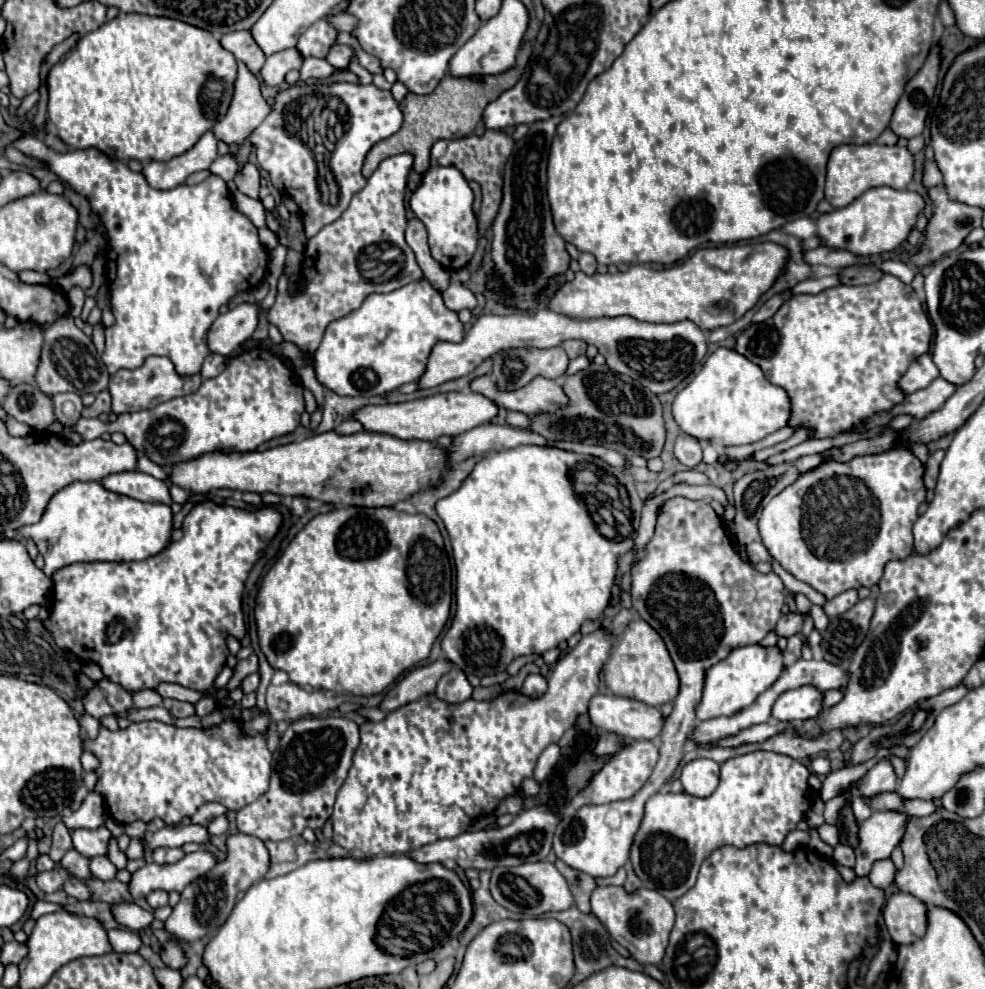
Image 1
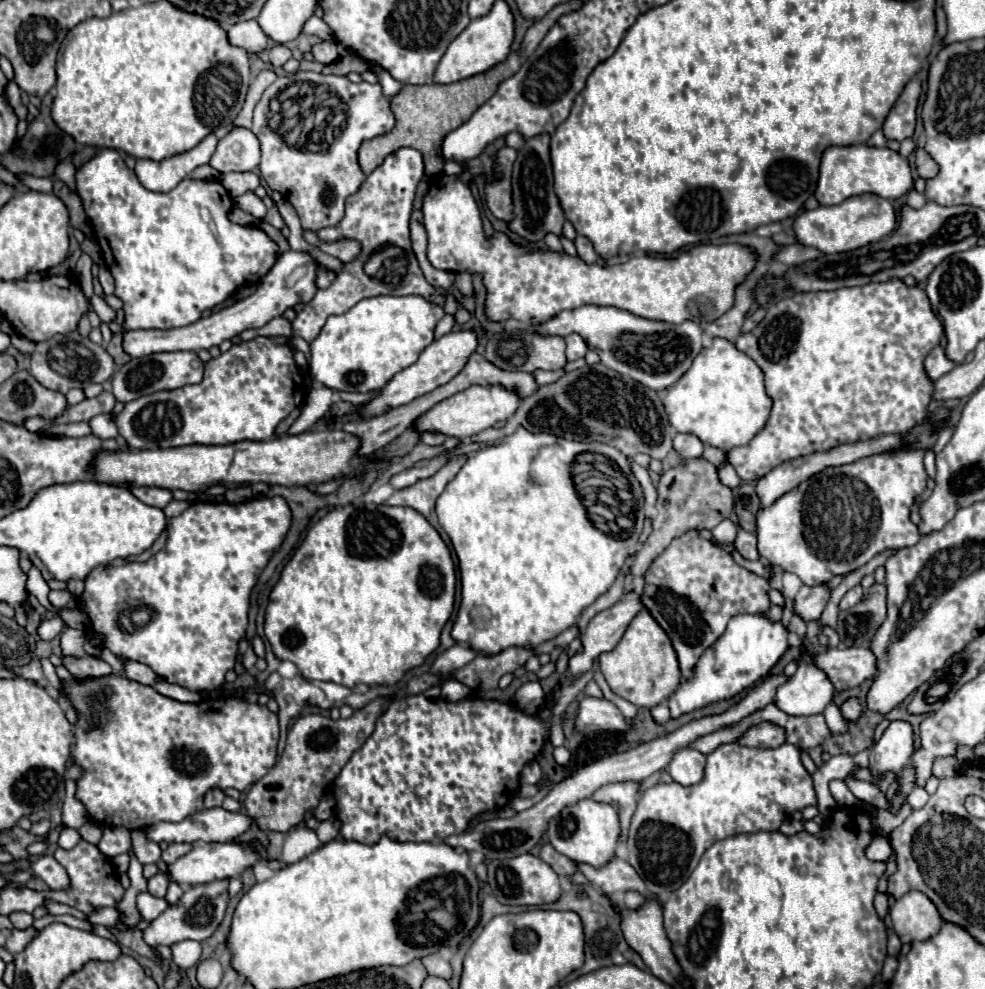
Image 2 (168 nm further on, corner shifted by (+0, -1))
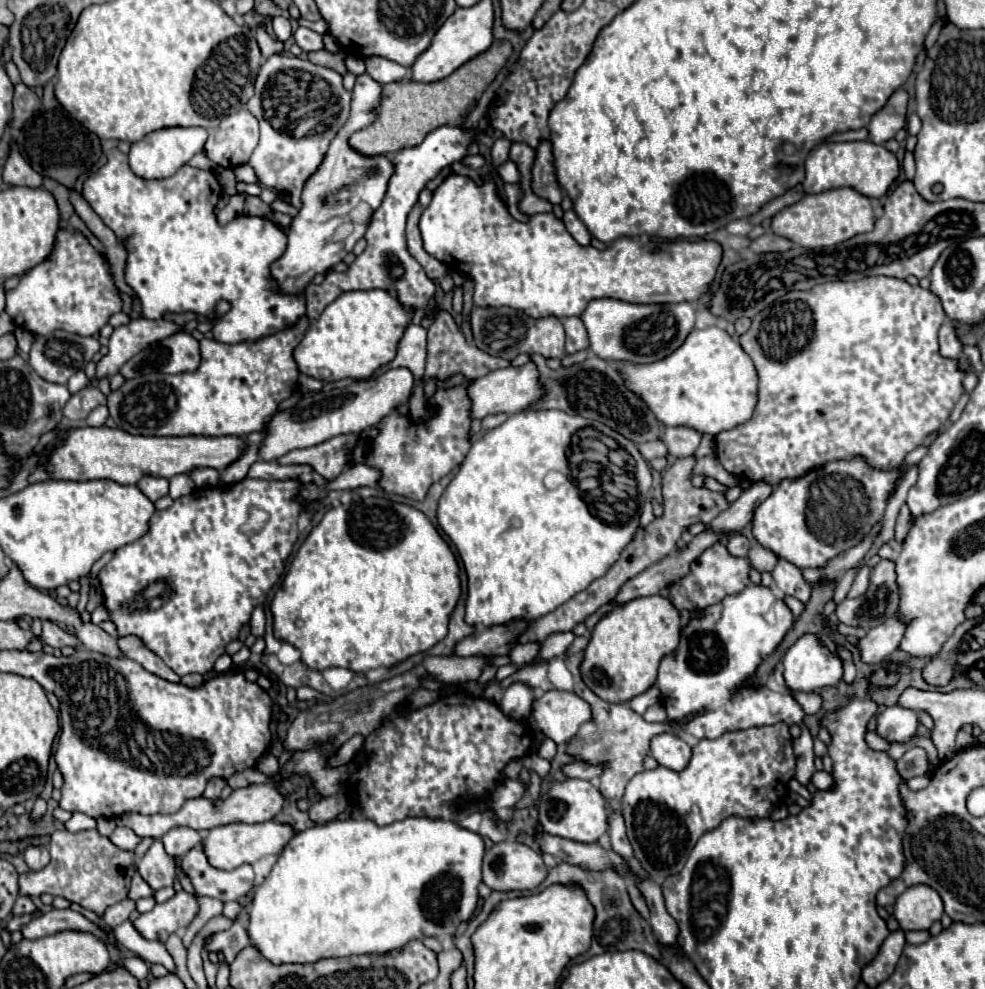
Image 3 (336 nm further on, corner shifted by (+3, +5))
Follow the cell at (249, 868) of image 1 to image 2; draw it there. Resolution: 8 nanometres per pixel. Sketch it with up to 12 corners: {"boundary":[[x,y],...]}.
{"boundary":[[228,880],[190,886],[144,930],[148,946],[202,942],[222,924]]}

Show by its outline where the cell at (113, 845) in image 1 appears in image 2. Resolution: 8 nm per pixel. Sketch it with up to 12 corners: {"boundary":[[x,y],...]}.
{"boundary":[[148,892],[136,898],[142,918],[152,922],[168,908]]}

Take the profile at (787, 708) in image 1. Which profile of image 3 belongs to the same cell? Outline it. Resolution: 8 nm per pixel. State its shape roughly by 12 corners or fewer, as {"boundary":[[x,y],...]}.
{"boundary":[[817,634],[783,656],[791,690],[813,692],[843,678],[843,662]]}

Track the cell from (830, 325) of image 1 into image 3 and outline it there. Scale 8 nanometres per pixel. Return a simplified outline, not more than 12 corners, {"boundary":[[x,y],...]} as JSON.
{"boundary":[[889,276],[787,292],[739,336],[741,480],[897,468],[963,394],[945,312]]}

